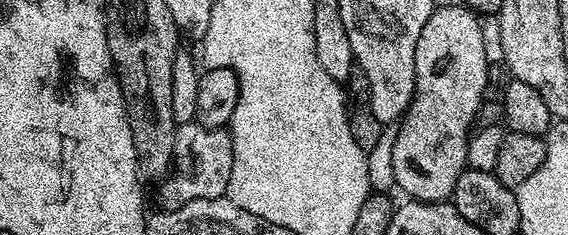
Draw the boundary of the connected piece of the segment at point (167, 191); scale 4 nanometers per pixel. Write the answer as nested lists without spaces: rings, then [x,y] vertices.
[[[198,122],[180,124],[175,129],[173,154],[173,167],[166,179],[158,185],[160,209],[170,210],[194,200],[226,197],[229,174],[233,174],[233,142],[227,128],[206,128]]]

